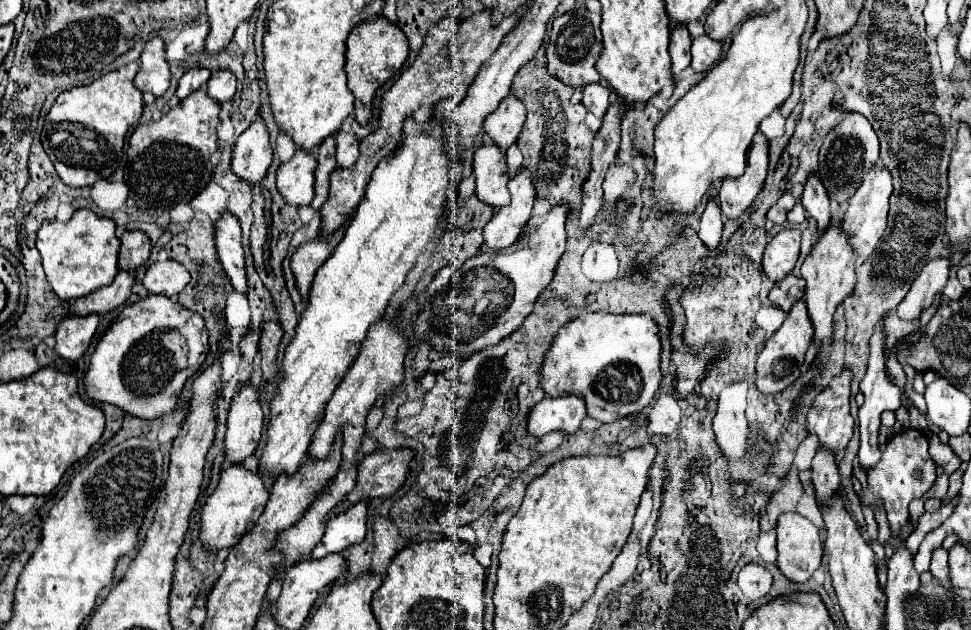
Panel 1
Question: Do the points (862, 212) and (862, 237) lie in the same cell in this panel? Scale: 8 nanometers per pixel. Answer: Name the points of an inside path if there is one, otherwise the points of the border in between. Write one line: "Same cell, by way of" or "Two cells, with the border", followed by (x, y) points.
Same cell, by way of (868, 224)

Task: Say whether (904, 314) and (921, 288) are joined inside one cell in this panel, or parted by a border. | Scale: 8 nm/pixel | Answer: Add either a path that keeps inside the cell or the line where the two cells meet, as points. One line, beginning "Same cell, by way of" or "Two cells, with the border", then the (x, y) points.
Same cell, by way of (916, 301)

